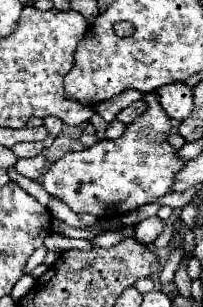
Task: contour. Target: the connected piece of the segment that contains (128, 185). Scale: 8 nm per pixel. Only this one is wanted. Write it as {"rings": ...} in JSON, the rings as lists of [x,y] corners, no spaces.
{"rings":[[[145,95],[145,101],[149,105],[147,111],[137,121],[129,123],[121,137],[97,141],[83,151],[69,151],[61,159],[49,163],[49,169],[43,175],[45,191],[63,199],[75,213],[91,213],[99,219],[137,211],[171,193],[175,175],[187,161],[179,157],[179,151],[171,143],[167,143],[173,127],[169,115],[153,95]]]}

